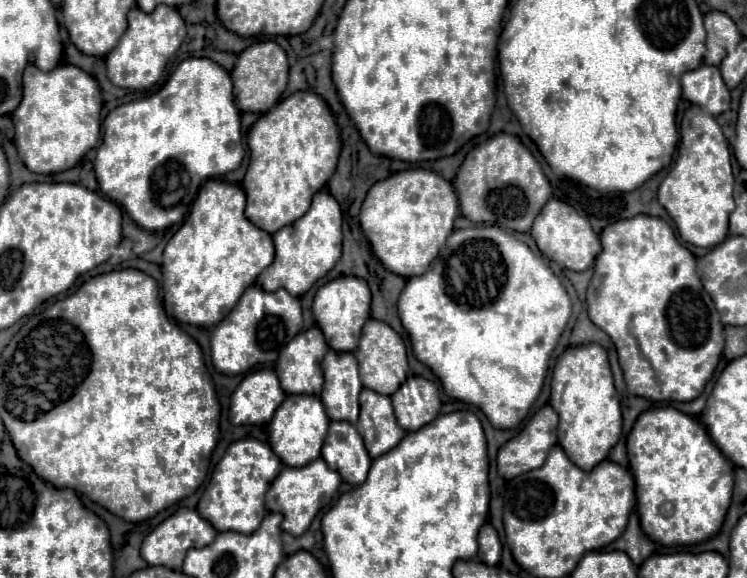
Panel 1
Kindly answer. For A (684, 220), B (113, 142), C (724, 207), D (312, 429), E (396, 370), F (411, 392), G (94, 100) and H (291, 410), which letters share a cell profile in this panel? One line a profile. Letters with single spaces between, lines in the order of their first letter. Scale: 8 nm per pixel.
A C
B
D H
E
F
G

